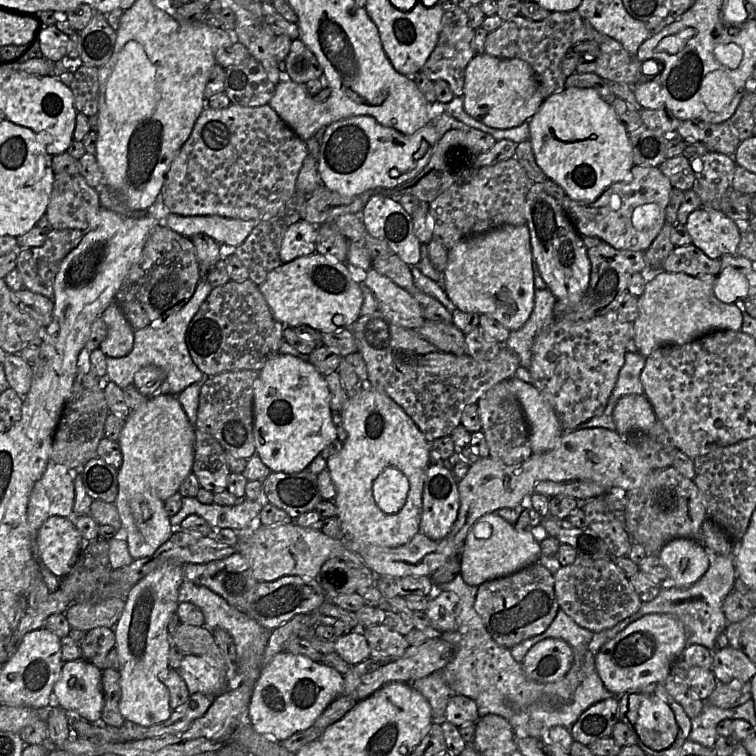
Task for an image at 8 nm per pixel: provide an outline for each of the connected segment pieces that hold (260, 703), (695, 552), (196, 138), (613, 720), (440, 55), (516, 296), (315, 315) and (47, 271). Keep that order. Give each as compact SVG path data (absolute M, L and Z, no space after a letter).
M284 650L262 668L248 704L248 721L257 733L284 741L311 727L343 688L344 675L334 668Z
M673 539L657 556L668 571L670 584L678 588L695 584L710 567L710 553L692 539Z
M231 104L222 109L205 105L193 129L171 163L161 191L168 213L184 216L220 215L261 221L272 217L296 193L296 180L308 155L305 141L268 104L248 107Z
M618 698L599 701L586 709L569 728L574 741L591 745L605 737L611 737L618 720Z
M456 7L444 12L442 17L441 31L437 44L429 58L421 68L432 81L446 81L455 96L462 96L465 82L465 69L476 52L471 46L475 29L469 25L466 11L461 7Z
M504 225L469 236L448 251L443 289L455 307L490 316L511 332L521 328L533 311L536 291L527 225Z
M319 253L283 263L258 285L275 320L285 326L307 325L321 333L350 329L363 304L361 285L355 282L345 262Z
M51 229L43 245L20 248L16 269L20 272L24 289L41 294L53 301L54 280L62 260L81 241L84 231Z

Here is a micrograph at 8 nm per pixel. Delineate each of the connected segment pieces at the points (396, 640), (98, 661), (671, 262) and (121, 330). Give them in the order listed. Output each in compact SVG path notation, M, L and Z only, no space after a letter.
M384 624L366 627L364 636L370 647L370 658L373 659L401 655L410 646L405 636Z
M96 627L86 632L80 644L81 656L100 670L106 668L106 657L115 647L116 637L112 628Z
M689 244L675 247L664 259L661 270L690 276L717 275L720 259L709 258L702 250Z
M113 301L101 315L107 326L107 337L99 349L107 357L128 355L134 345L134 328L129 324L118 304Z

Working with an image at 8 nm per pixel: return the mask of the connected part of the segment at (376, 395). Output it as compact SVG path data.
M367 381L350 396L343 414L347 436L339 453L327 459L327 470L336 489L334 504L343 536L349 543L398 547L409 542L419 531L423 508L425 473L432 463L430 442L404 409L386 394L368 387Z

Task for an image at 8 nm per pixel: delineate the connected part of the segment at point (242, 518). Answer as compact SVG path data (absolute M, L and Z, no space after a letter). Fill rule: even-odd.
M263 490L257 501L243 498L232 506L203 504L196 498L183 497L181 508L176 514L170 516L170 523L173 529L179 529L185 517L196 514L205 519L211 527L229 528L238 532L246 529L252 519L259 515L262 505L268 503Z

